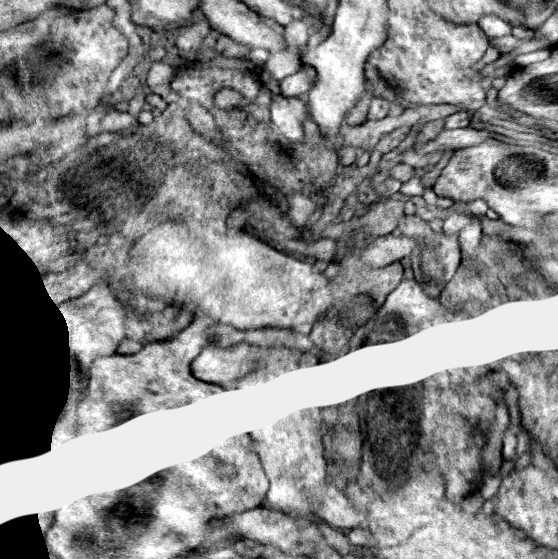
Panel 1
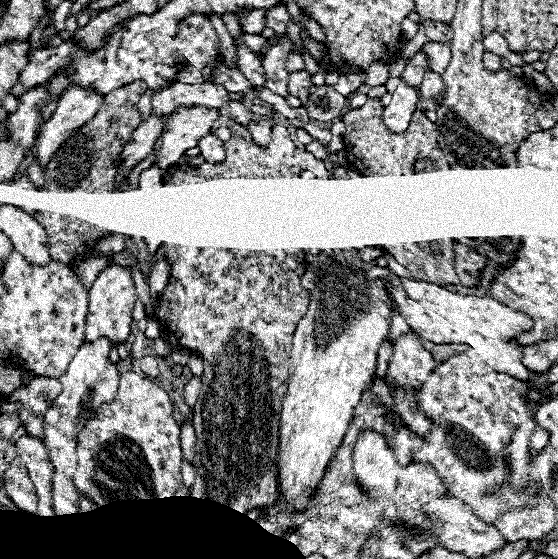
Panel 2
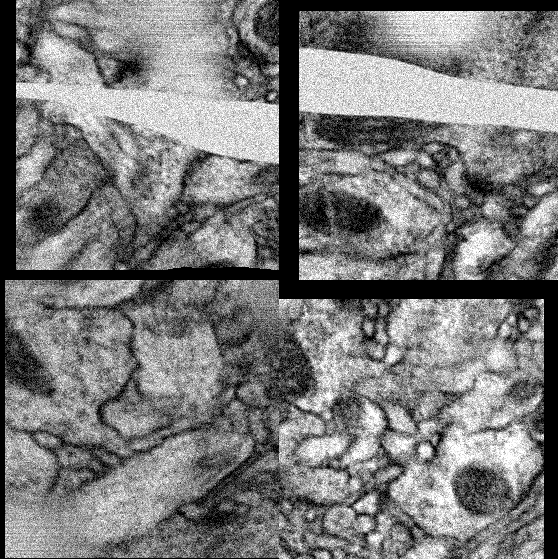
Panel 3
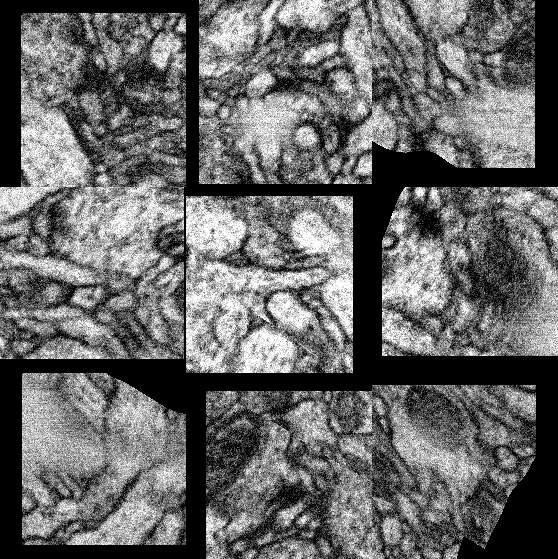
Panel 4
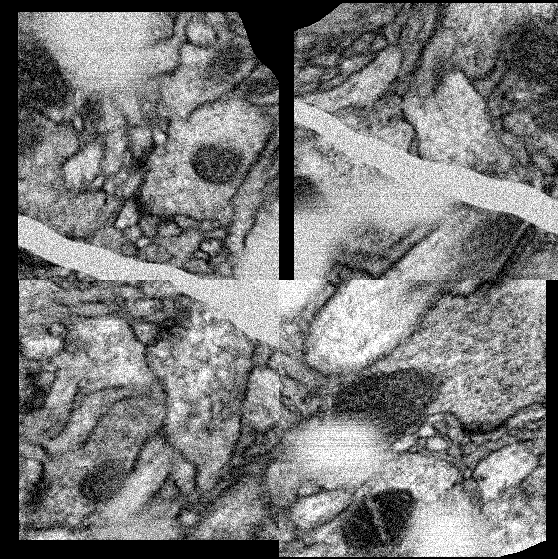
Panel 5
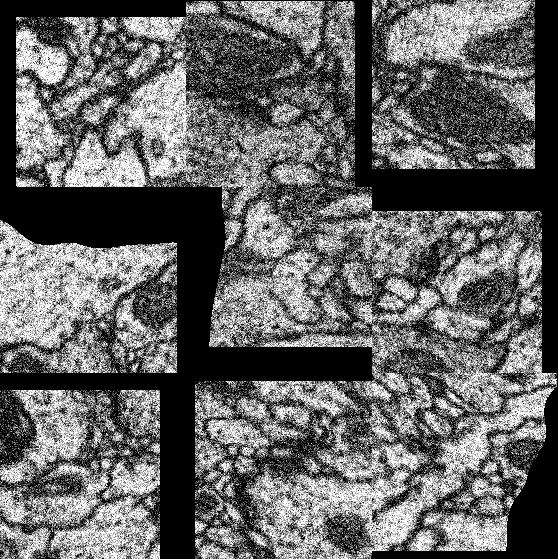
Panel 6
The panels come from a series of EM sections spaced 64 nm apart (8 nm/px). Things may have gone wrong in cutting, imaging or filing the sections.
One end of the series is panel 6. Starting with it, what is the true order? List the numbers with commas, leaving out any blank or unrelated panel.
6, 2, 5, 3, 1, 4

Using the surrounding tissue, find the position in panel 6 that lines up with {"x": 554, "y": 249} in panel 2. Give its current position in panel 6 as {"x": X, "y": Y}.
{"x": 27, "y": 306}

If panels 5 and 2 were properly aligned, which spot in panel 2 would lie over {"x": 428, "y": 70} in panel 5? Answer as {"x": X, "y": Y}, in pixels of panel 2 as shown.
{"x": 550, "y": 346}

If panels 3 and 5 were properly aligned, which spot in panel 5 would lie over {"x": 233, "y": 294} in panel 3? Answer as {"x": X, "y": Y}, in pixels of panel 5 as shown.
{"x": 473, "y": 37}

